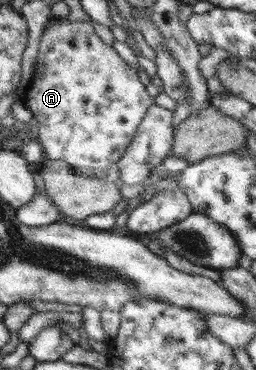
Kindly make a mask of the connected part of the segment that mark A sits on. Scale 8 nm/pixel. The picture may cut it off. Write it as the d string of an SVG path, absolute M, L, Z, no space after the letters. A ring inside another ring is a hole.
M56 18L50 20L44 26L42 35L38 42L37 65L33 74L33 80L29 89L26 91L23 99L23 105L26 105L33 114L34 137L44 147L44 157L48 160L64 160L75 173L84 177L106 177L110 165L114 165L130 146L136 129L140 122L142 122L148 109L155 104L154 98L150 97L147 93L145 86L141 83L137 71L130 67L128 63L124 62L114 50L113 46L104 44L100 37L94 32L94 28L90 22L86 21L73 21L64 20L64 18Z

